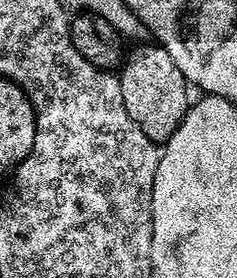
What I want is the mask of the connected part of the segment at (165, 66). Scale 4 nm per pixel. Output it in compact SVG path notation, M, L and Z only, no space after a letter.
M149 44L138 45L125 54L118 78L126 113L152 143L162 145L177 131L178 125L184 120L190 106L190 98L188 99L190 85L182 77L178 65L171 60L170 53L160 44Z

